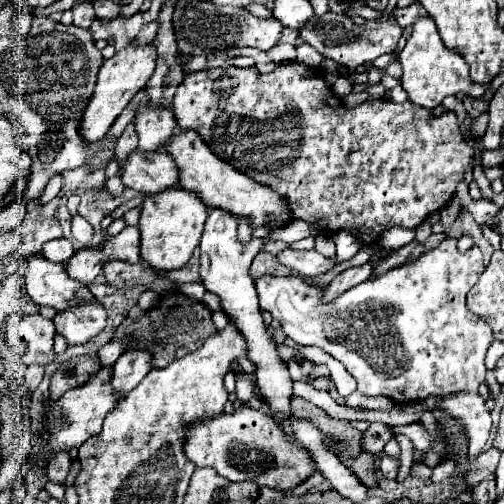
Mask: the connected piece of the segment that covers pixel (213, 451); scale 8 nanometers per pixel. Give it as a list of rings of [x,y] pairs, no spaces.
[[[248,406],[234,408],[232,414],[218,414],[212,420],[198,420],[186,430],[184,452],[194,466],[212,466],[220,476],[230,482],[256,482],[274,490],[288,492],[316,470],[314,460],[306,448],[300,448],[276,420],[260,410]]]

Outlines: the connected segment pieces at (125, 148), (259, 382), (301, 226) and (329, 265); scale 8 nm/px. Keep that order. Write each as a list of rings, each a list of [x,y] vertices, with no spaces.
[[[130,122],[126,126],[126,130],[122,132],[122,136],[118,138],[116,150],[114,150],[116,152],[114,158],[118,160],[120,170],[122,170],[122,156],[130,156],[130,152],[134,152],[134,150],[138,150],[138,140],[136,140],[136,132],[134,132],[134,122]]]
[[[210,210],[208,220],[206,220],[206,228],[200,240],[200,276],[202,276],[202,284],[206,286],[208,292],[216,294],[222,302],[222,310],[224,314],[230,318],[230,322],[238,328],[238,332],[242,332],[244,340],[246,340],[246,350],[248,350],[248,360],[254,364],[256,372],[256,388],[260,394],[260,400],[268,406],[272,418],[276,418],[280,424],[288,424],[294,416],[290,410],[290,400],[292,400],[292,378],[286,370],[286,362],[280,358],[278,354],[278,346],[272,340],[272,336],[268,334],[264,320],[262,320],[262,312],[258,308],[258,292],[256,292],[256,284],[250,278],[250,264],[254,260],[254,256],[261,251],[264,239],[255,239],[250,244],[242,244],[238,242],[236,236],[236,228],[238,228],[238,220],[224,212],[224,210]]]
[[[295,219],[286,228],[271,232],[267,239],[282,240],[291,244],[308,236],[316,237],[321,233],[322,231],[316,225]]]
[[[284,250],[278,254],[278,262],[292,268],[292,272],[298,272],[300,276],[306,278],[314,278],[320,274],[326,274],[328,270],[332,270],[338,260],[334,258],[326,258],[322,254],[318,254],[316,250],[308,250],[308,252],[298,252],[298,250]]]

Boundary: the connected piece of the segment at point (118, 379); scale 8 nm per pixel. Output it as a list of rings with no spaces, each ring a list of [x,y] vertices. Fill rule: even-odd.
[[[126,350],[114,364],[114,376],[112,386],[120,396],[126,396],[134,386],[140,384],[140,380],[150,372],[150,352],[146,350]]]

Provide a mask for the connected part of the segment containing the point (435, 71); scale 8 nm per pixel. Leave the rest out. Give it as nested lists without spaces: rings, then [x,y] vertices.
[[[420,18],[414,24],[414,32],[408,40],[408,44],[404,46],[404,50],[400,52],[400,64],[402,64],[402,88],[408,94],[408,100],[434,110],[436,106],[442,104],[442,100],[450,94],[458,94],[458,92],[468,92],[472,98],[482,98],[488,90],[488,86],[482,84],[472,84],[470,76],[468,76],[468,64],[464,62],[464,58],[460,54],[456,54],[454,50],[448,50],[444,46],[444,42],[440,40],[440,34],[434,26],[432,18]]]

